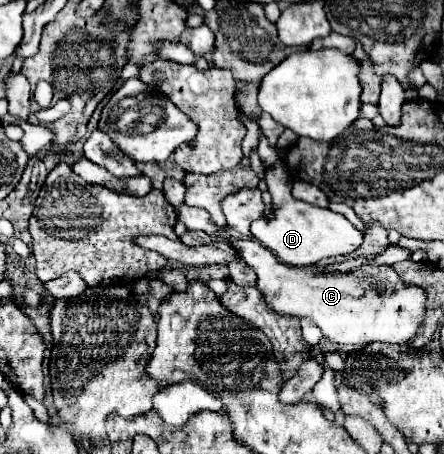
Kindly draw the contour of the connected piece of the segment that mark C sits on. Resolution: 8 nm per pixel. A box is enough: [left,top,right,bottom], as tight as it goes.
[232,241,426,345]

